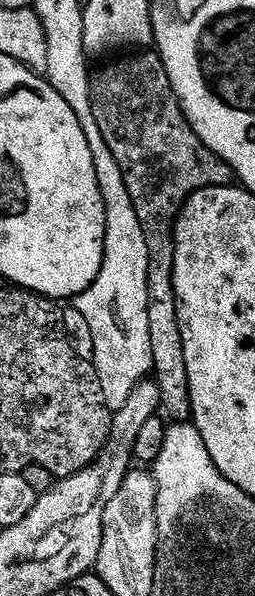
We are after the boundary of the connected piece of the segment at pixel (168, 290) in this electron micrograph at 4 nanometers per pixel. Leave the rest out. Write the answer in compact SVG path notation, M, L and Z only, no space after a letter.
M136 51L131 55L124 55L121 61L108 65L100 74L91 78L90 103L94 107L94 119L98 119L98 127L102 127L102 139L106 139L106 147L114 151L114 159L118 159L118 167L122 167L122 179L126 183L126 191L130 191L130 199L134 203L134 211L138 211L138 223L142 223L142 235L146 238L146 251L148 252L148 270L146 271L146 315L150 319L150 345L152 359L152 379L160 389L161 410L171 419L178 423L187 422L192 416L192 404L190 403L189 376L186 373L185 348L182 347L182 327L178 323L178 299L174 291L174 231L176 230L176 217L180 214L180 208L188 202L189 193L197 193L208 185L230 185L233 184L234 174L232 169L190 127L186 115L180 106L180 100L176 92L172 90L170 79L166 75L166 67L162 63L159 53L155 51Z

